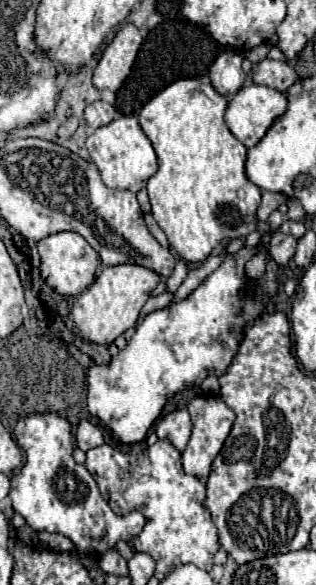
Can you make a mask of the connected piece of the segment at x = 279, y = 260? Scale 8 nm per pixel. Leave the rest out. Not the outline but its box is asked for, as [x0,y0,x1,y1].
[270,232,298,266]

